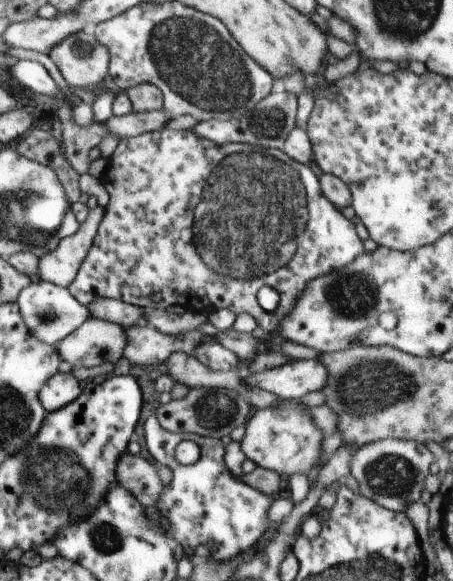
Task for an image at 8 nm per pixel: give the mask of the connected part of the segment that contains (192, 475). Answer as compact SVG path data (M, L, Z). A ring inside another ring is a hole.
M154 414L144 422L143 437L151 457L171 470L172 481L161 489L155 505L159 514L167 519L167 530L181 545L185 557L195 559L195 548L204 546L209 551L207 559L229 561L257 545L269 529L265 511L276 496L265 495L231 475L224 464L224 447L220 439L203 437L193 431L171 433L159 425ZM178 441L191 441L199 447L199 459L195 463L181 465L175 461L173 453Z

